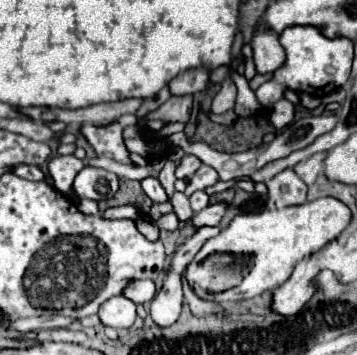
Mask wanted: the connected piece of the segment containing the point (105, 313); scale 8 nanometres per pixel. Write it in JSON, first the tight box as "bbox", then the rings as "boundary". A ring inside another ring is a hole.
{"bbox":[99,296,135,328],"boundary":[[[113,296],[99,308],[101,322],[111,328],[131,328],[135,316],[135,304],[125,296]]]}

